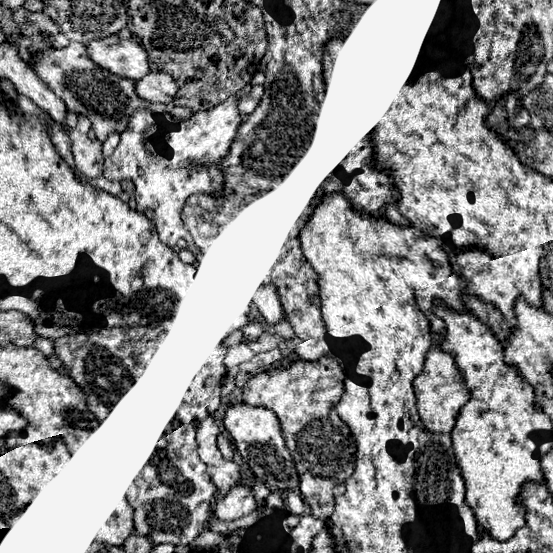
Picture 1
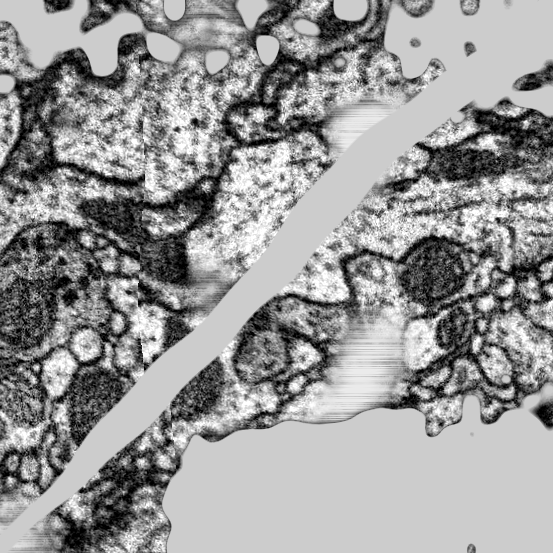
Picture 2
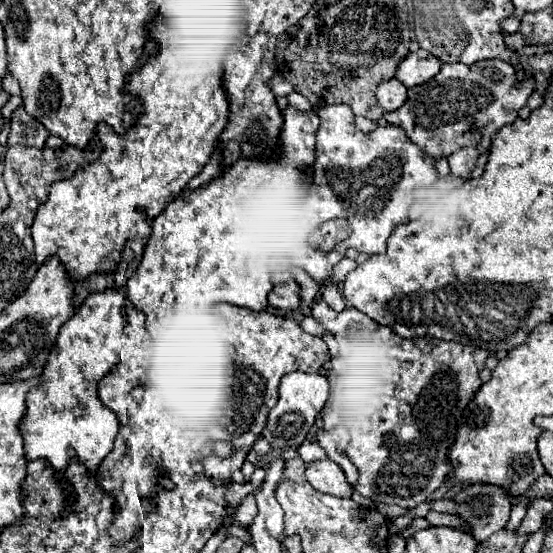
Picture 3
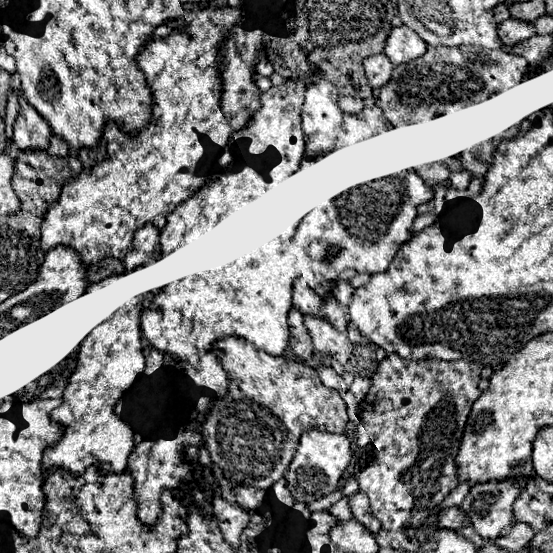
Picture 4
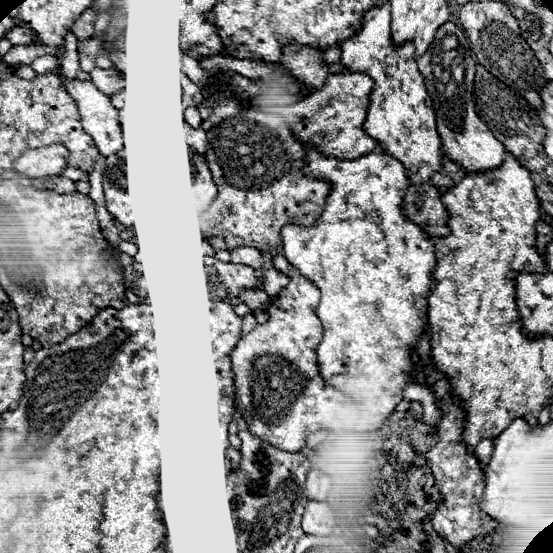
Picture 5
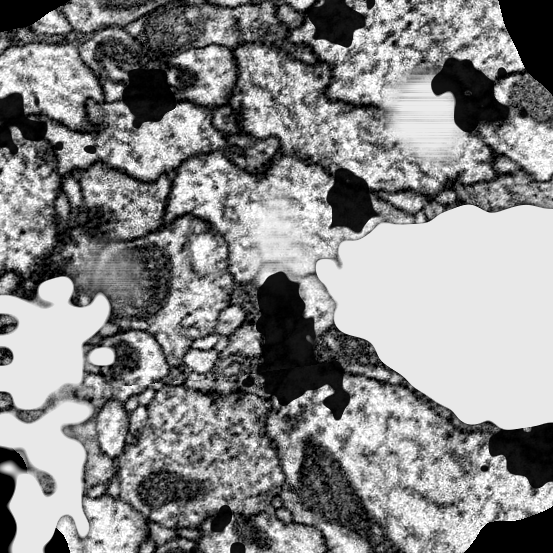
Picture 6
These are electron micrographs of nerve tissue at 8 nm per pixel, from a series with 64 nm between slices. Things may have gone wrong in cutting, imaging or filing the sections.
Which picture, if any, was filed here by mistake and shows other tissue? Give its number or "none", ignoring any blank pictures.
none

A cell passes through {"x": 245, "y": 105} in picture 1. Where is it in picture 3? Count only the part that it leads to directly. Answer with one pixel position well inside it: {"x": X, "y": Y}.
{"x": 299, "y": 102}

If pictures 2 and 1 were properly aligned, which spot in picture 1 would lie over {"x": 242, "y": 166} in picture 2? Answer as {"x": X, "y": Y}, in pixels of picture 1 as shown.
{"x": 416, "y": 244}

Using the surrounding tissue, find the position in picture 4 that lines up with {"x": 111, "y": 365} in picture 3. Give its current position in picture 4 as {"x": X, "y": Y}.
{"x": 125, "y": 380}

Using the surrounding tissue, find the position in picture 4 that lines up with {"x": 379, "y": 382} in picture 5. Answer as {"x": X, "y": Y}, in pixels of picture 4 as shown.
{"x": 274, "y": 109}

